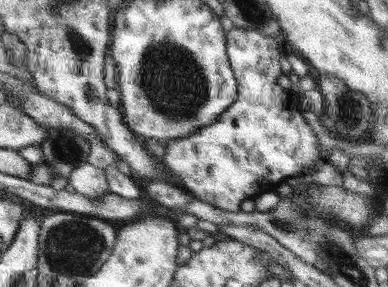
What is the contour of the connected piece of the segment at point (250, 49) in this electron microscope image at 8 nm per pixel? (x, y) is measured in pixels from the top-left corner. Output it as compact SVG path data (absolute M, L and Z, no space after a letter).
M234 27L227 33L227 56L238 82L236 100L221 114L218 122L201 128L182 140L172 139L166 144L166 154L161 158L194 200L226 212L240 212L240 204L244 200L254 199L263 192L273 190L286 178L300 176L322 162L314 131L298 111L298 106L288 102L288 89L277 83L277 78L283 73L279 64L283 48L280 40L262 35L255 29Z

